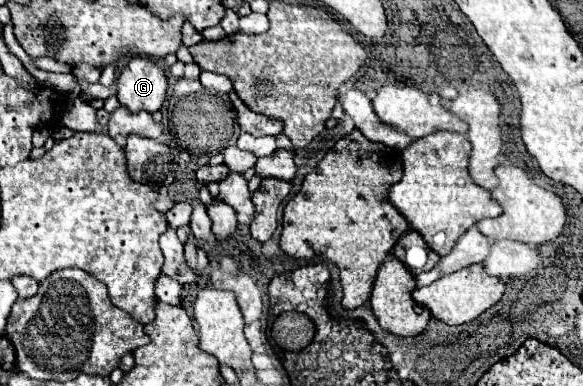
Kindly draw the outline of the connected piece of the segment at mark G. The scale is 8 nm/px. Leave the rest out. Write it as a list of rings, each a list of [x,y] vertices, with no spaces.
[[[132,58],[120,72],[118,80],[118,100],[132,114],[160,110],[166,98],[166,76],[164,70],[144,58]]]

